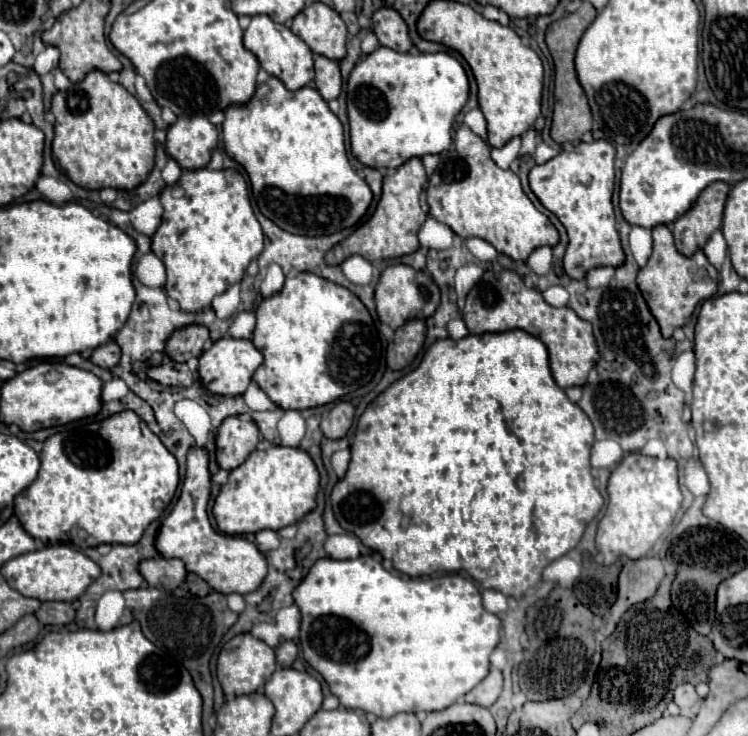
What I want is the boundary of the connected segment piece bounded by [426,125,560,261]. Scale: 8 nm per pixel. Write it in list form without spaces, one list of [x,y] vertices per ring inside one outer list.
[[[460,125],[454,133],[454,157],[450,163],[442,163],[430,177],[426,201],[432,217],[446,223],[456,235],[462,239],[486,239],[498,253],[514,261],[526,261],[534,249],[542,245],[554,247],[560,241],[552,221],[540,213],[522,191],[518,175],[500,169],[490,157],[490,145],[466,125]]]

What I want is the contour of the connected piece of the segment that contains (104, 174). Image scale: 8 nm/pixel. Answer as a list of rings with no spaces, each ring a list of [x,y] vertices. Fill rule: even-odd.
[[[90,71],[82,81],[74,83],[72,89],[58,91],[52,99],[52,113],[56,115],[52,155],[70,181],[84,189],[136,189],[146,181],[154,167],[156,155],[154,123],[142,109],[138,99],[130,95],[120,83],[110,81],[104,71]]]

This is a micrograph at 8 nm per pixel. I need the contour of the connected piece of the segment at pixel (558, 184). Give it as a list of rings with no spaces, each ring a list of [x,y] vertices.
[[[606,139],[592,143],[578,143],[572,151],[560,151],[544,165],[532,167],[528,181],[540,203],[552,211],[568,231],[568,249],[564,255],[564,269],[572,279],[584,279],[594,267],[620,267],[626,255],[616,231],[616,217],[612,205],[614,193],[614,159],[616,149]]]

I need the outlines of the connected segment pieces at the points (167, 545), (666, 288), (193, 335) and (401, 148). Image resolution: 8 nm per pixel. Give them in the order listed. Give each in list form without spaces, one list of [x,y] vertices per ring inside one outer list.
[[[190,447],[188,451],[188,467],[186,467],[186,479],[180,493],[180,499],[176,501],[170,515],[162,521],[160,533],[156,537],[156,549],[166,559],[182,559],[186,563],[186,569],[190,573],[196,573],[202,577],[214,591],[218,593],[252,593],[260,587],[260,583],[266,577],[268,565],[264,553],[250,543],[244,537],[232,537],[218,533],[212,523],[208,521],[208,501],[210,501],[210,469],[208,469],[208,451],[202,447]]]
[[[656,225],[654,233],[654,251],[646,263],[646,267],[638,273],[638,287],[652,311],[656,321],[660,323],[662,335],[672,337],[676,327],[682,327],[690,315],[694,313],[696,305],[704,299],[710,299],[718,289],[718,271],[706,259],[704,251],[696,251],[696,255],[686,257],[674,247],[672,231],[666,225]]]
[[[188,325],[170,335],[166,353],[178,363],[182,363],[182,361],[188,361],[190,357],[200,357],[200,353],[204,351],[204,343],[208,339],[210,339],[210,333],[204,325]]]
[[[378,47],[374,53],[370,53],[366,59],[362,59],[350,73],[348,77],[348,117],[350,117],[350,147],[352,147],[352,155],[368,165],[374,167],[376,165],[376,155],[380,153],[388,153],[390,159],[386,161],[386,167],[400,167],[402,163],[406,163],[412,157],[424,157],[430,153],[442,153],[450,147],[452,143],[452,121],[456,119],[456,115],[460,113],[460,109],[466,105],[470,95],[470,85],[468,85],[468,77],[464,67],[460,65],[458,59],[454,59],[450,53],[398,53],[390,47]]]

